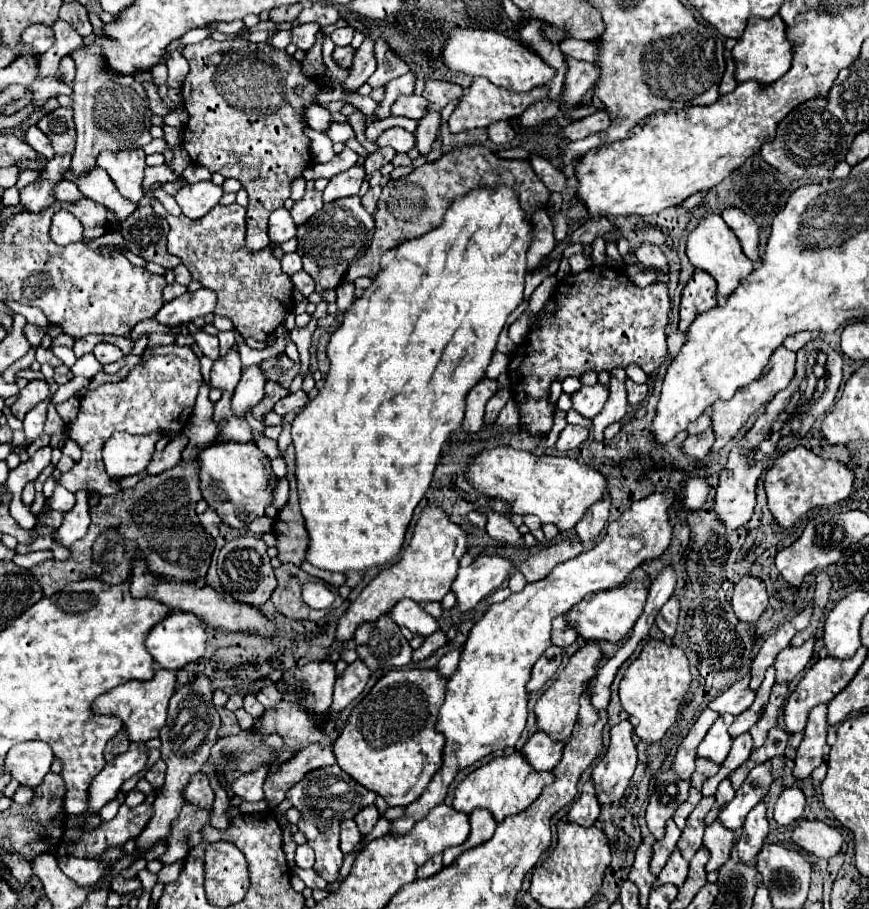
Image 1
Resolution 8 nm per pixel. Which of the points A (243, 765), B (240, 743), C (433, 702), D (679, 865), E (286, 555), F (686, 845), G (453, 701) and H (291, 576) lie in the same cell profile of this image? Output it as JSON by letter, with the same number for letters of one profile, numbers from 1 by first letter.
{"A":1,"B":1,"C":2,"D":3,"E":4,"F":5,"G":6,"H":7}

